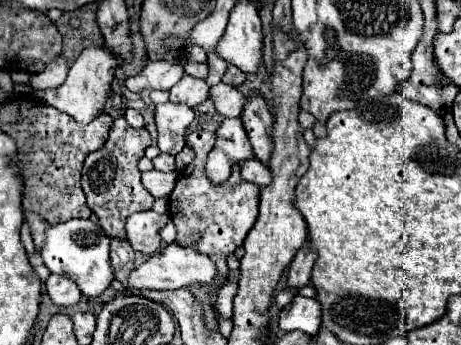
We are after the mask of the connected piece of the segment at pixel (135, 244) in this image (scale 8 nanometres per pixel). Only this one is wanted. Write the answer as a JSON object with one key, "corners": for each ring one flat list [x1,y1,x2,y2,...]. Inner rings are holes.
{"corners":[[154,210,136,212,126,222,128,242,136,252,152,256,160,250,160,230,170,222,168,214,158,214]]}

